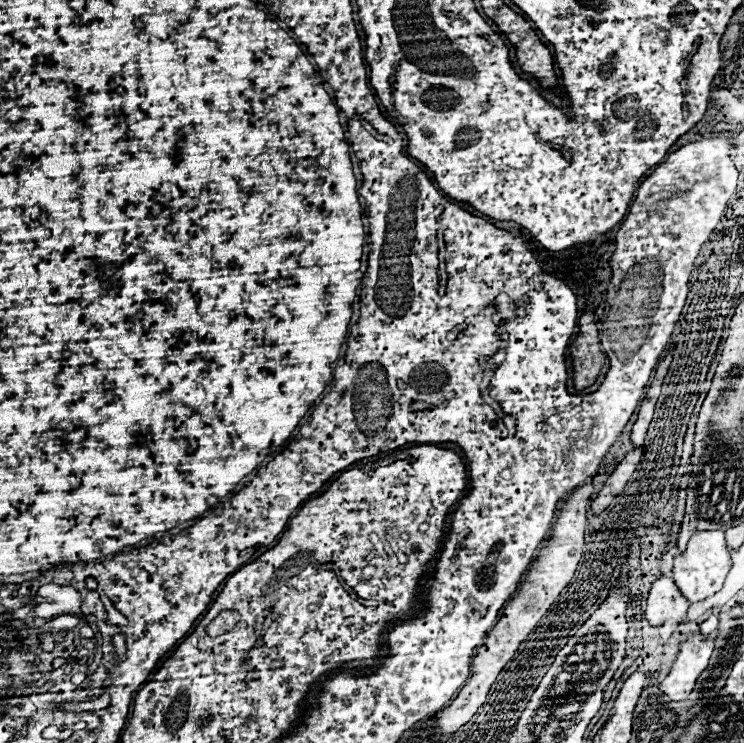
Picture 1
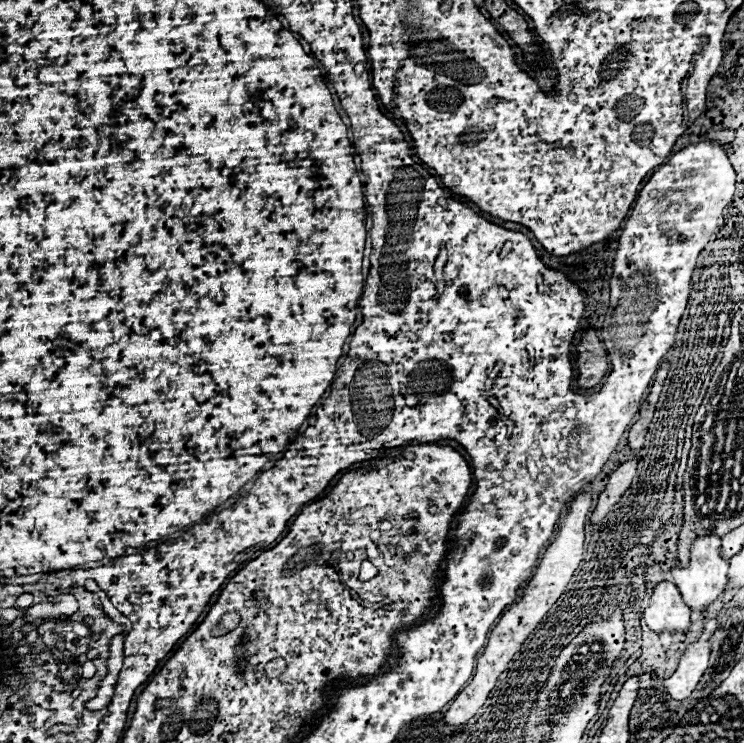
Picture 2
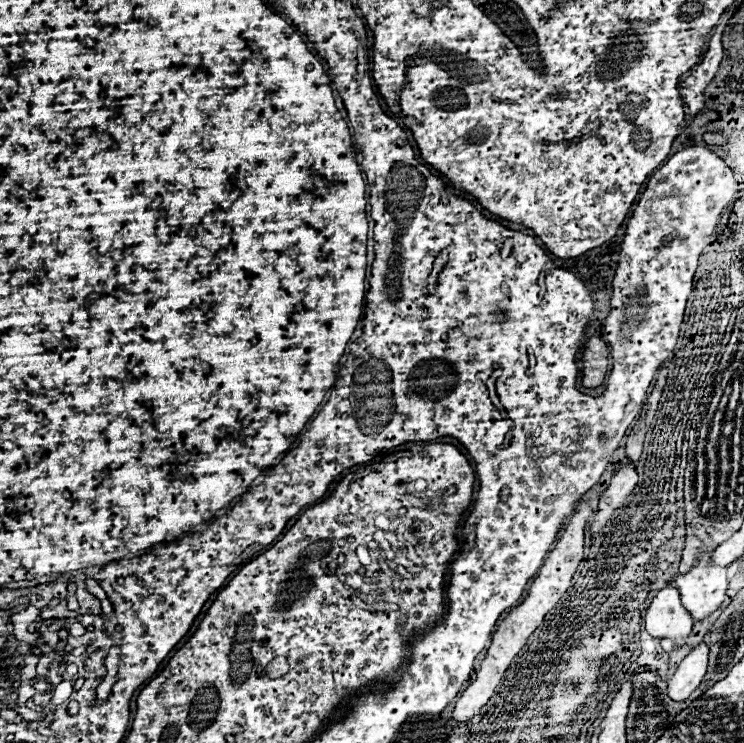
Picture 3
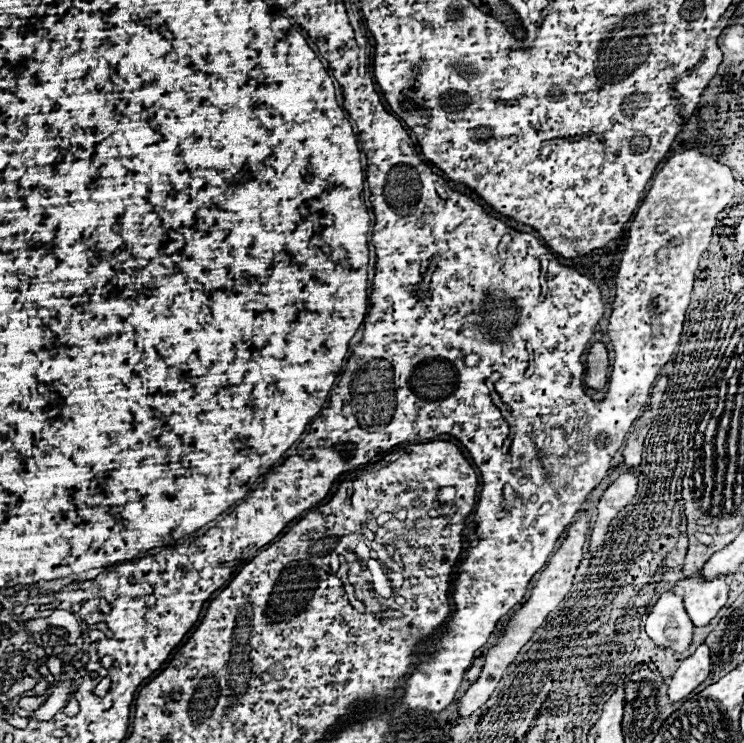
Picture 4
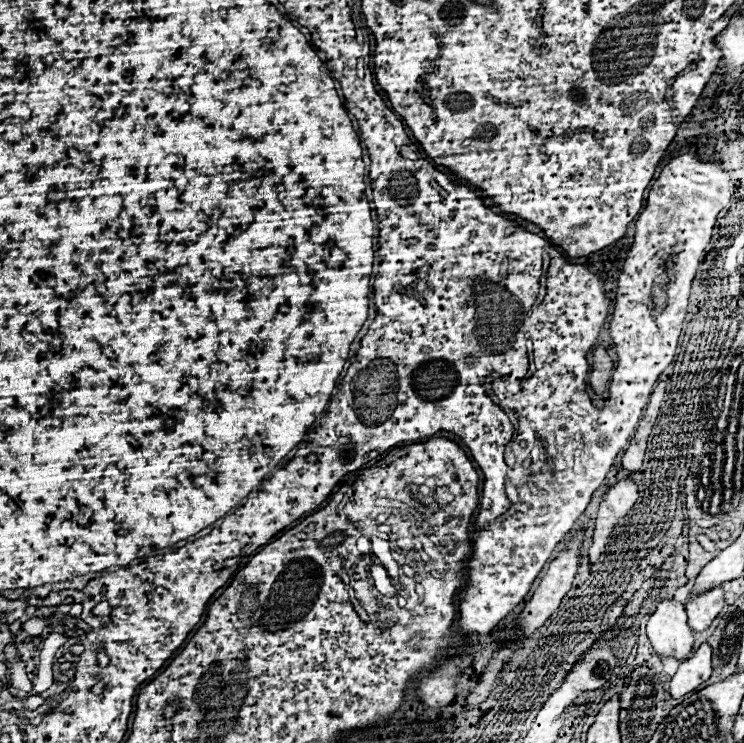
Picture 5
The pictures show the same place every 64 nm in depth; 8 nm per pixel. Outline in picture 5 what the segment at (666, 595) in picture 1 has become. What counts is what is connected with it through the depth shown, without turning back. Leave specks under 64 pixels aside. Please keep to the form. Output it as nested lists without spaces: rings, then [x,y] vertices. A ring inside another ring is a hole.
[[[662,600],[646,622],[646,634],[660,656],[686,660],[692,652],[692,628],[678,600]]]

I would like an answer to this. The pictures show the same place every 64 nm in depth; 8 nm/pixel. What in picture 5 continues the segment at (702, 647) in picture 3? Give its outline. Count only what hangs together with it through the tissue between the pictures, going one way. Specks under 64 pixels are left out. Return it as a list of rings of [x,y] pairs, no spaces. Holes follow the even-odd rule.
[[[704,642],[694,652],[694,656],[690,656],[688,660],[684,660],[680,664],[678,672],[670,680],[670,694],[672,694],[672,698],[686,696],[688,692],[692,692],[694,688],[698,688],[702,682],[706,682],[710,678],[710,674],[712,674],[710,656],[712,656],[712,648]]]

